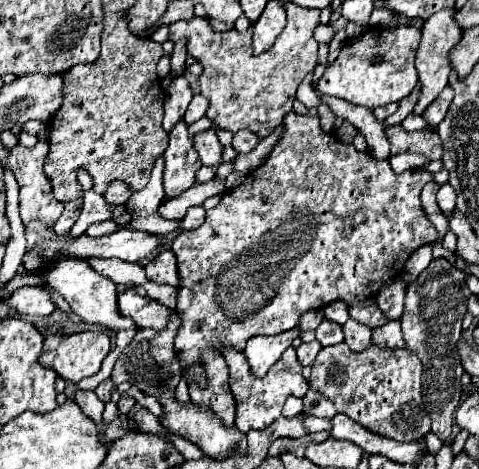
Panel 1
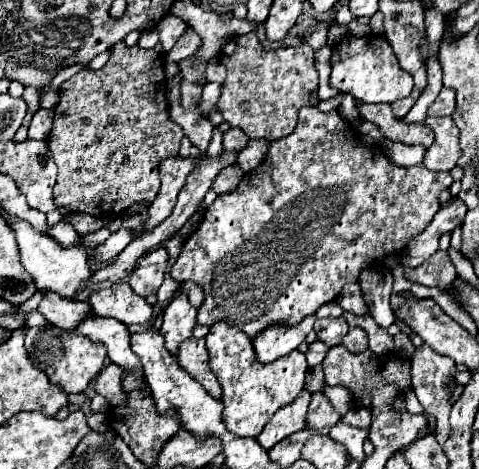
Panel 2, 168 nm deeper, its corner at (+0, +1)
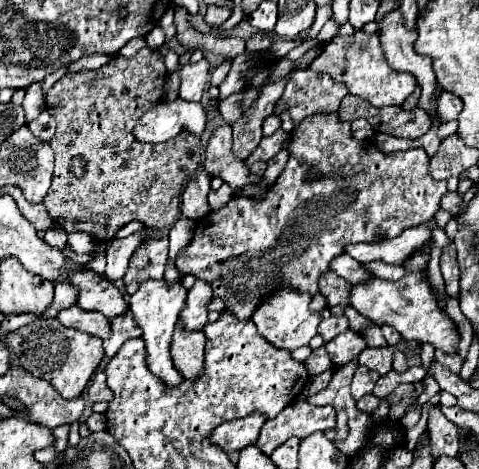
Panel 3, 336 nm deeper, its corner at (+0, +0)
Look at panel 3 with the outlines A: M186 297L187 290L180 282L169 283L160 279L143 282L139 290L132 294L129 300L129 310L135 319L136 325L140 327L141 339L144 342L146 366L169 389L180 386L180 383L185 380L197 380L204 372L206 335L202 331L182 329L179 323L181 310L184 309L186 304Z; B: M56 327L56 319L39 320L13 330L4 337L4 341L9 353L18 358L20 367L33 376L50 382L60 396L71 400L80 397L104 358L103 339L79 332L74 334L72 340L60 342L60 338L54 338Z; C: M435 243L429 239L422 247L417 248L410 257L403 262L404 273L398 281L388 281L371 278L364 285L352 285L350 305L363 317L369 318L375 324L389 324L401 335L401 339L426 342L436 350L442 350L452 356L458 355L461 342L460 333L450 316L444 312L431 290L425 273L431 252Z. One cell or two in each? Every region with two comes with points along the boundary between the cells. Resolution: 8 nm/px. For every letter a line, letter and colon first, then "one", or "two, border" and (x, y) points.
A: two, border (178, 323), (174, 326), (169, 350), (172, 364), (185, 379)
B: one
C: one

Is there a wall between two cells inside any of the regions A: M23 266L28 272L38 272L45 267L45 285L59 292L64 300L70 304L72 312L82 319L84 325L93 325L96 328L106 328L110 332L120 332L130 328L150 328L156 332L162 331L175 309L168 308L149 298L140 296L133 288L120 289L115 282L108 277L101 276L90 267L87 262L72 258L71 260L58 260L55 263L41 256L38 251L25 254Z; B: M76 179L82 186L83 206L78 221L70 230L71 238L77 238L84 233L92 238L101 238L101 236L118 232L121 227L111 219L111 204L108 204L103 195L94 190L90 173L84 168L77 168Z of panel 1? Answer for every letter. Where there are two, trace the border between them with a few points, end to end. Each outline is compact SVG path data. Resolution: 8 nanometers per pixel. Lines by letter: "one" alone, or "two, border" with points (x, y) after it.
A: two, border (120, 289), (117, 294), (118, 308), (136, 326)
B: two, border (111, 219), (103, 219), (93, 223), (86, 230), (87, 232)

